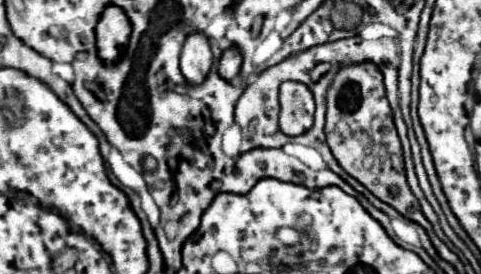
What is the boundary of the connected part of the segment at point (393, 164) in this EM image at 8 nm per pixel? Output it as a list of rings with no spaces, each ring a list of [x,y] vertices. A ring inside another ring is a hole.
[[[364,62],[364,64],[348,64],[348,66],[340,66],[330,88],[326,94],[326,102],[328,102],[328,110],[326,110],[326,138],[328,138],[328,146],[334,154],[334,158],[338,160],[338,164],[352,176],[356,178],[360,184],[364,184],[376,198],[380,198],[382,202],[394,206],[404,218],[418,222],[430,236],[434,248],[444,256],[452,256],[450,250],[444,246],[444,242],[434,234],[432,224],[426,220],[426,216],[420,210],[420,202],[416,200],[416,196],[412,194],[408,182],[406,182],[406,174],[402,168],[402,146],[400,146],[400,138],[396,134],[396,126],[392,120],[392,108],[388,104],[386,92],[384,92],[384,76],[382,72],[376,68],[376,64],[372,62]],[[380,118],[380,126],[374,130],[372,128],[372,120]],[[360,130],[372,132],[372,146],[364,148],[360,144]]]

